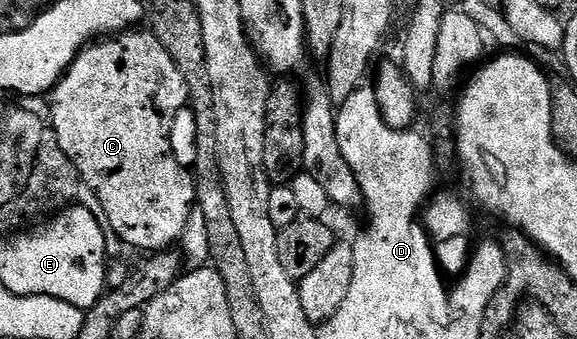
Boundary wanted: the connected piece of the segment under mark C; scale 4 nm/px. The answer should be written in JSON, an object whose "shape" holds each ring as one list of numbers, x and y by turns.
{"shape":[[125,31,120,35,113,35,108,39,101,39,96,43,86,45,77,54,77,58,70,63,68,71,61,76,57,86,48,94,47,104,49,107,49,120,53,122,53,130,57,136,59,147,63,151,63,155,67,155,69,162,76,167,80,184,92,191,99,199,99,203,103,203,103,211,105,212,104,224,111,230,112,236,118,237,130,250,160,251,176,246,180,242,184,228,187,227,188,216,191,215,195,208,197,200,198,182,186,166,184,169,173,158,173,145,169,142,169,128,173,125,173,116,184,105,186,108,189,101,189,89,185,86,183,75,171,59,171,55,164,49,163,44,159,43,159,39,156,38,155,34,151,31,145,31,145,33,133,32]]}

